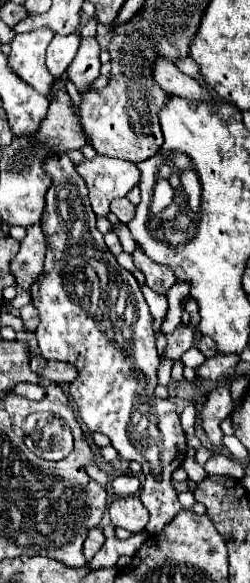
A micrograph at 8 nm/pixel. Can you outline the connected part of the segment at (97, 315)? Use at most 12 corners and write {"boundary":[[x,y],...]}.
{"boundary":[[68,155],[46,159],[38,349],[78,367],[90,431],[140,461],[156,535],[182,509],[136,277]]}

